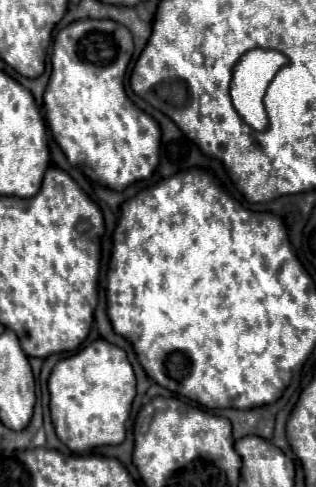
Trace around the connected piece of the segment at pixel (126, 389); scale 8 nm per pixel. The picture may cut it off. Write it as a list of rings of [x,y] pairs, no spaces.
[[[97,339],[79,353],[61,359],[49,377],[51,417],[57,437],[71,451],[87,451],[101,445],[117,445],[125,439],[127,421],[131,415],[137,381],[127,353],[105,341]]]

